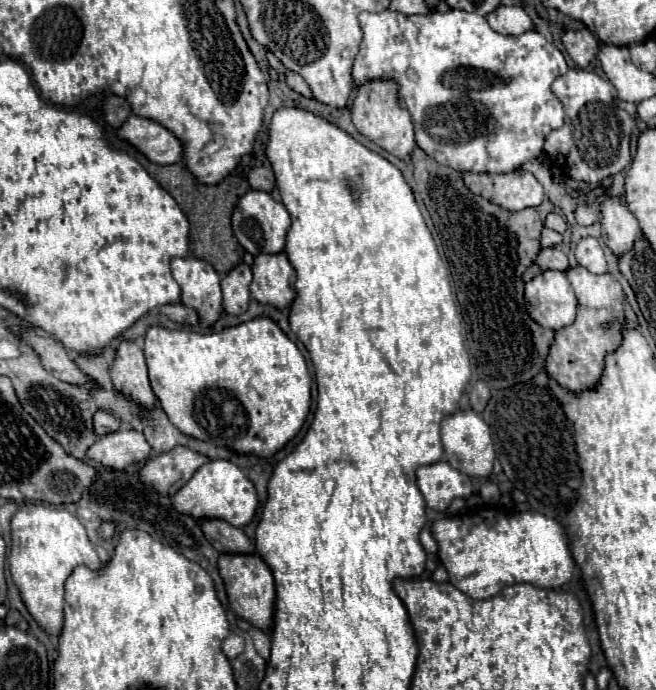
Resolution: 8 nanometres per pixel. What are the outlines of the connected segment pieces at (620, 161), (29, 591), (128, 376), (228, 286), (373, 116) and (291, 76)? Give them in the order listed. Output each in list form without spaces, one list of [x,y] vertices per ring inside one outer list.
[[[570,68],[564,76],[554,80],[552,92],[566,110],[564,126],[554,130],[544,144],[544,152],[552,164],[560,168],[566,178],[586,184],[598,184],[608,176],[620,174],[632,162],[630,134],[634,132],[636,120],[616,106],[612,84],[596,72]]]
[[[26,502],[12,516],[12,552],[8,558],[10,574],[20,588],[22,600],[34,620],[50,634],[60,634],[62,606],[64,606],[64,582],[70,572],[84,564],[92,570],[100,568],[98,554],[86,534],[82,522],[64,508]]]
[[[122,340],[116,348],[116,358],[110,366],[110,378],[118,392],[136,400],[144,408],[154,406],[154,392],[148,382],[146,358],[142,348],[138,348],[132,340]]]
[[[238,264],[234,266],[226,276],[222,276],[220,284],[222,284],[222,296],[224,296],[224,310],[228,314],[242,314],[248,308],[248,300],[250,300],[250,286],[252,280],[252,272],[248,264]]]
[[[376,80],[376,82],[368,82],[368,84],[360,86],[354,106],[352,106],[352,122],[362,136],[366,136],[368,140],[378,144],[382,150],[394,154],[396,158],[406,160],[412,156],[416,142],[414,142],[410,114],[398,106],[396,90],[398,90],[396,82],[388,82],[388,80]]]
[[[288,72],[288,74],[286,74],[286,82],[288,82],[288,86],[290,86],[296,94],[300,94],[300,96],[304,96],[304,98],[312,98],[310,86],[308,86],[308,84],[304,82],[304,78],[298,76],[296,72]]]

